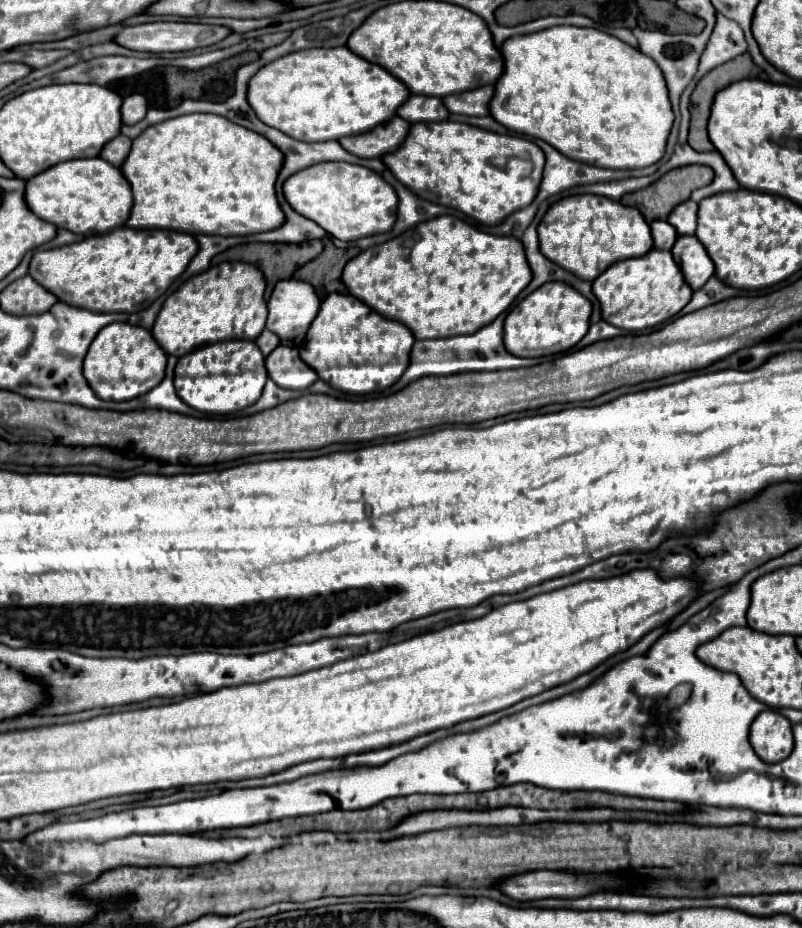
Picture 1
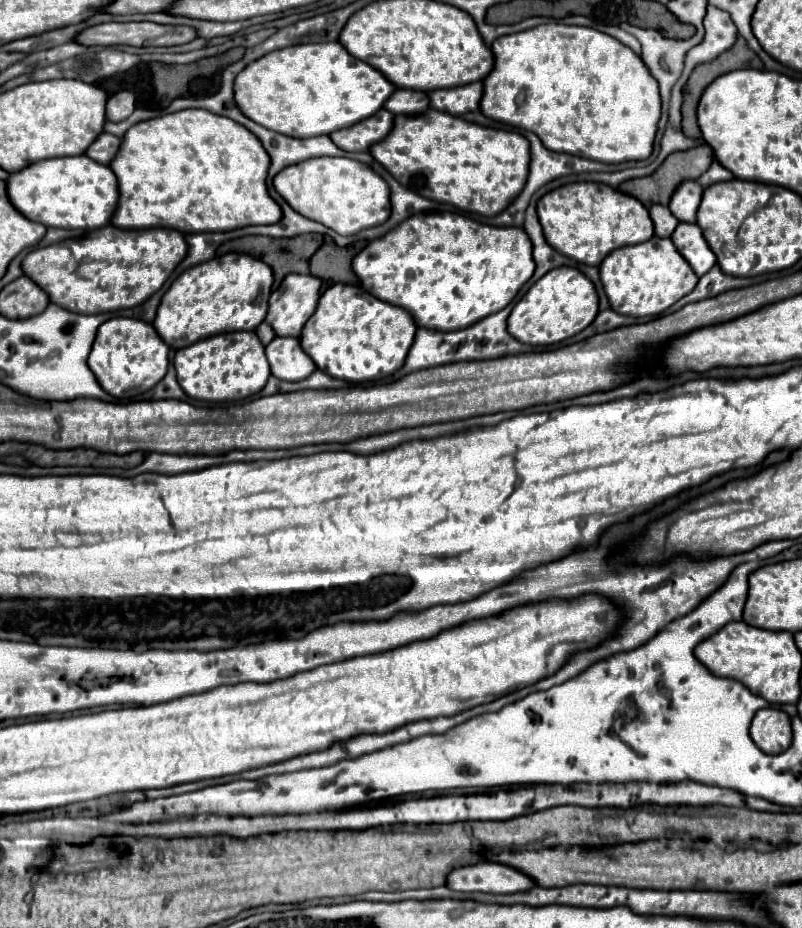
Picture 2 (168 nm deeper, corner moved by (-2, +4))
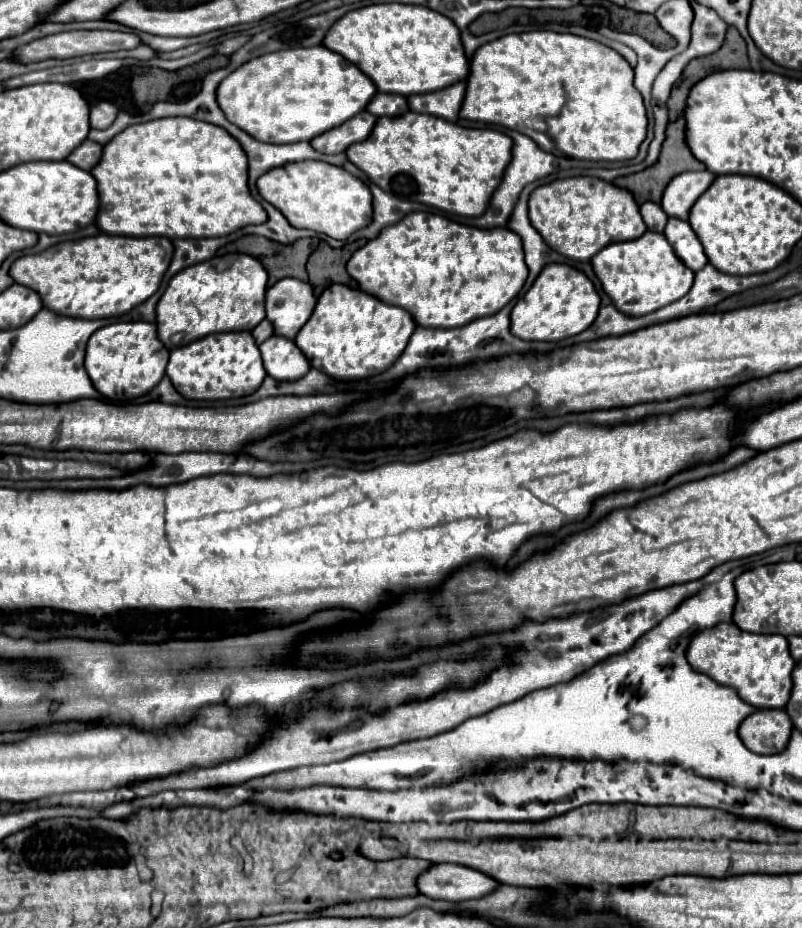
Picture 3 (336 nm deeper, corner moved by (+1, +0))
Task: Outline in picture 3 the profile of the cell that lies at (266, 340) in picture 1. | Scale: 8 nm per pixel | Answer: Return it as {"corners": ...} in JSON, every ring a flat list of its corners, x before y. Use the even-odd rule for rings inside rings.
{"corners":[[262,320,262,322,252,330,252,336,254,336,256,344,262,344,262,342,268,340,272,334,274,334,274,330,272,330,272,324,270,324,268,320]]}

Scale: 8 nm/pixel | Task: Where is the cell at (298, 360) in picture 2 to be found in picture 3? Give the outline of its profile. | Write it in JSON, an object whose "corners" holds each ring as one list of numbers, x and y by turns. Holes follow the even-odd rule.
{"corners":[[270,336,264,344,260,344,264,368,268,376,276,380,296,380,310,370,306,356,284,336]]}

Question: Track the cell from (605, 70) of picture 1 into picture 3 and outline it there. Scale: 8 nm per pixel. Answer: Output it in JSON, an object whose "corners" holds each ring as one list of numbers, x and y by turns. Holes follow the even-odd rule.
{"corners":[[552,30,506,34,474,52,460,118,524,132,524,136,536,140,540,148,556,156,610,162,630,160,638,154,638,146,646,138,648,126,644,100,632,82,634,70,630,64,616,50,596,40,574,34,558,34]]}

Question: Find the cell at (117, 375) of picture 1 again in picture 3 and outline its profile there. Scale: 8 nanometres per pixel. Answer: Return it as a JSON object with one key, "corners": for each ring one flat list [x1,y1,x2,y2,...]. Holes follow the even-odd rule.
{"corners":[[118,322,94,332,86,348,86,372,100,394,106,398,130,400,148,394,164,376,168,348,158,340,156,324]]}

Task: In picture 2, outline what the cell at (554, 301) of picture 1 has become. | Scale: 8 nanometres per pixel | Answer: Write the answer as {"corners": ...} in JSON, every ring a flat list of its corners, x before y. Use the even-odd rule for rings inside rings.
{"corners":[[555,268,555,272,547,272,547,276,543,276,539,284,533,284,529,292,515,304,507,320,507,330,523,344,549,346,585,330,595,320,597,308,597,292,579,270]]}

